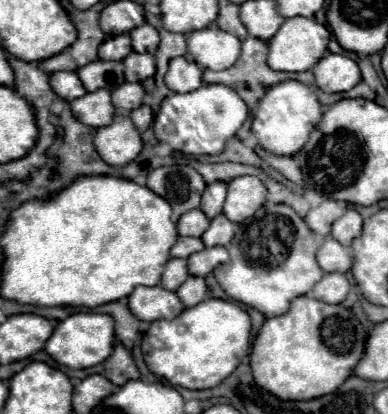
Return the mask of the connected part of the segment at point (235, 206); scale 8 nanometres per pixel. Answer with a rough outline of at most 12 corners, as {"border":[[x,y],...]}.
{"border":[[258,176],[230,180],[224,216],[242,222],[266,202]]}

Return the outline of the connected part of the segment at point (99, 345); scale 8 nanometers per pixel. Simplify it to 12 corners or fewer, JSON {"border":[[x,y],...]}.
{"border":[[108,314],[62,320],[46,352],[62,366],[90,368],[114,346]]}

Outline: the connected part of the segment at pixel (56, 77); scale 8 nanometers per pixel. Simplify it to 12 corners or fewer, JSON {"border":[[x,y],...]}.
{"border":[[54,72],[52,90],[68,102],[86,94],[76,72]]}

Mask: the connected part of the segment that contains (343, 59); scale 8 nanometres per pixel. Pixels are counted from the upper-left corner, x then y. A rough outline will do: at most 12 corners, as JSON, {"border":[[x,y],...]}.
{"border":[[332,52],[312,72],[324,92],[348,92],[362,80],[352,58]]}

